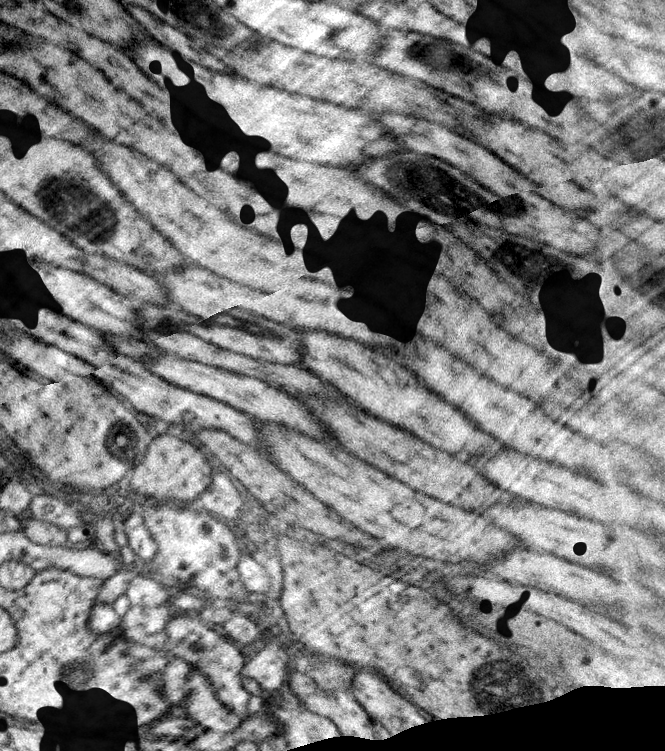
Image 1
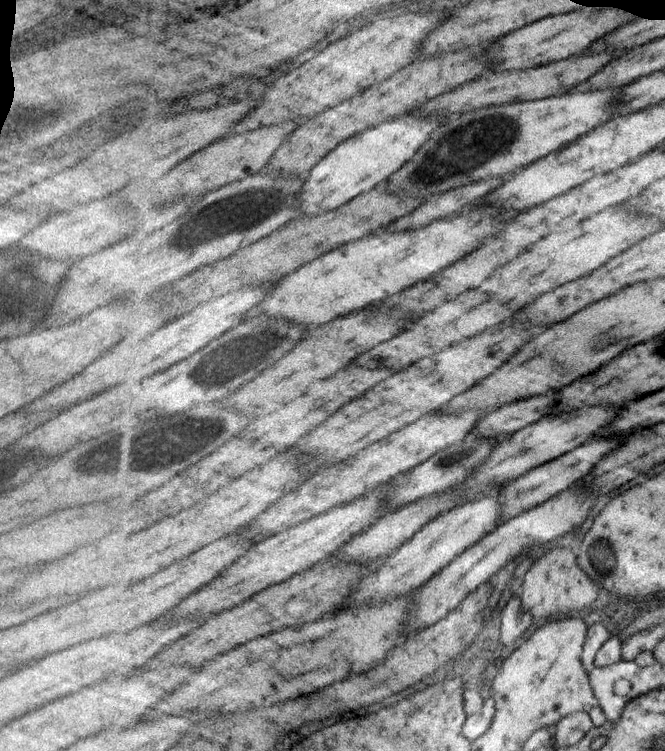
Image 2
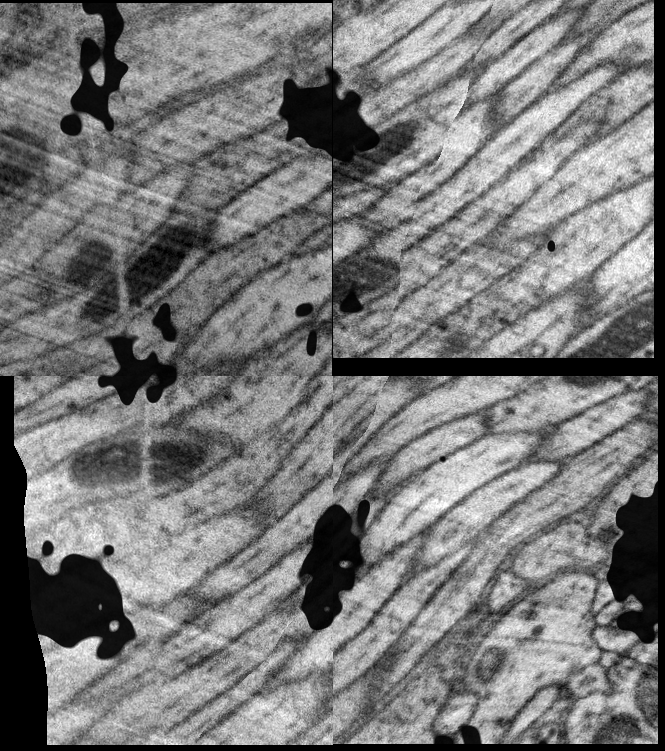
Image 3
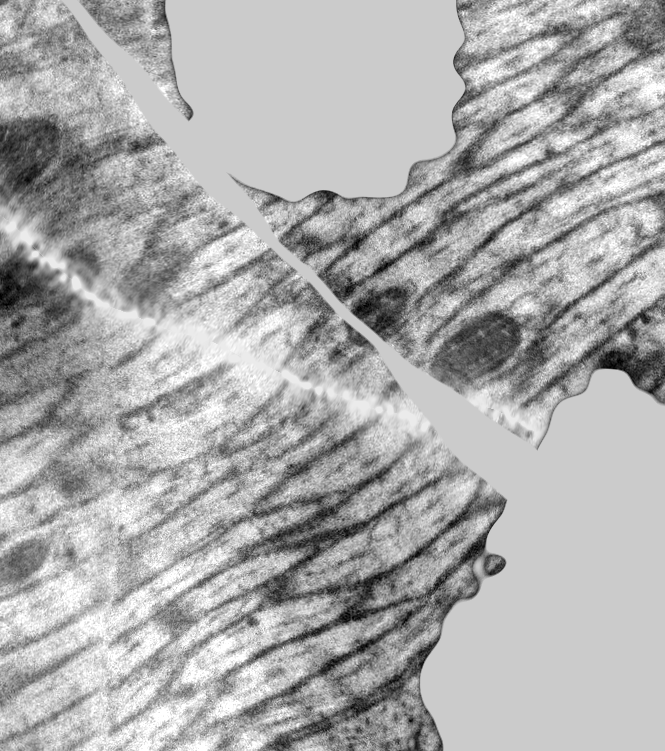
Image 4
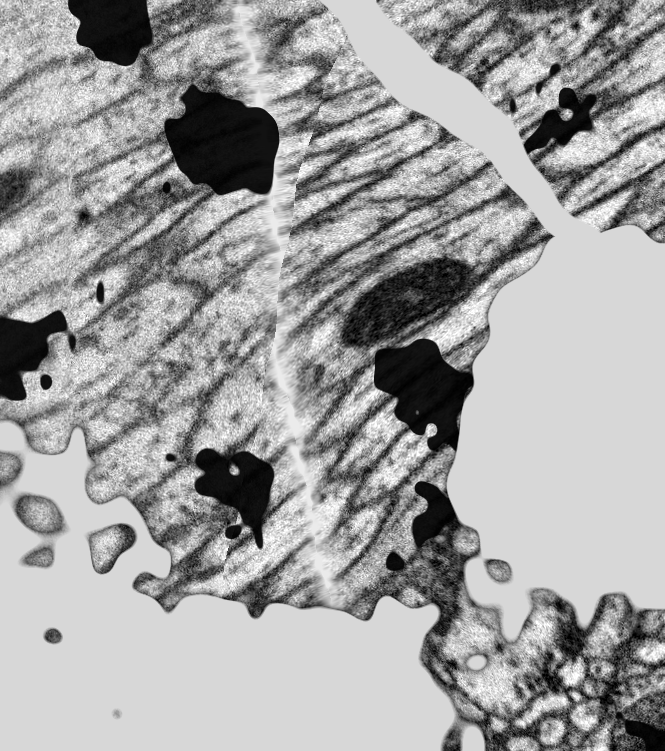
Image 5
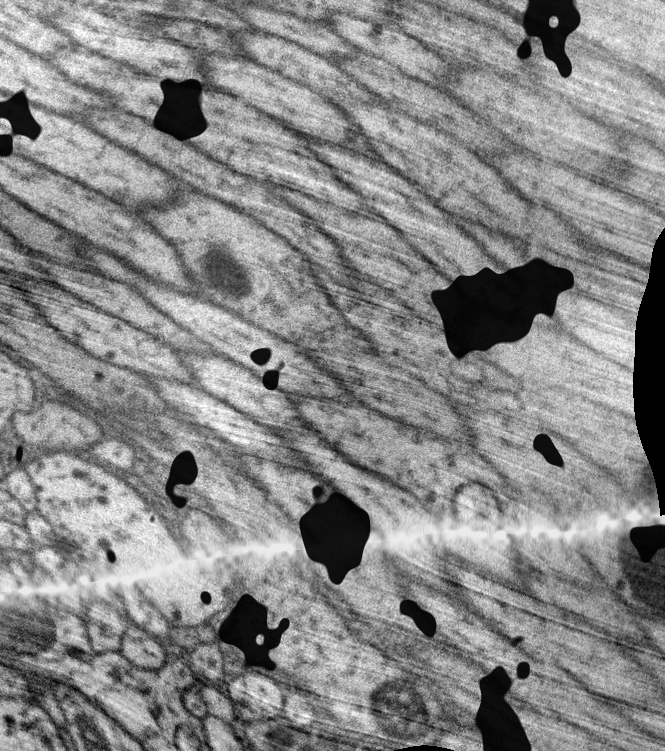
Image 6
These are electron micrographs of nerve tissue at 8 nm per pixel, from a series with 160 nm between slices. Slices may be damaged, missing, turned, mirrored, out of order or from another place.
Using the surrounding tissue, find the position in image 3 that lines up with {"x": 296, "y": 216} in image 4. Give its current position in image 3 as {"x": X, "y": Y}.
{"x": 256, "y": 210}

